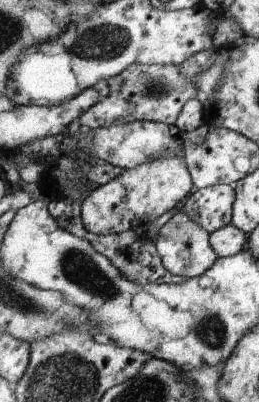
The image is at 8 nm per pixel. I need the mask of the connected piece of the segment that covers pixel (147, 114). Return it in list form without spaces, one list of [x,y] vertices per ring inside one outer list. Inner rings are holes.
[[[133,64],[122,74],[98,82],[96,86],[93,86],[98,90],[98,102],[88,112],[85,112],[79,121],[83,127],[89,129],[111,127],[135,121],[176,125],[184,105],[198,96],[198,87],[195,82],[188,81],[186,76],[182,76],[177,65]]]

